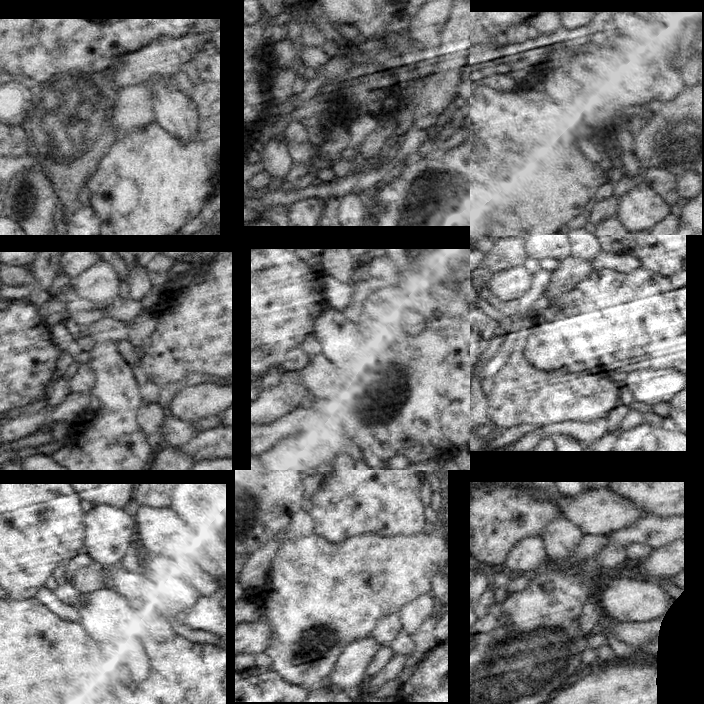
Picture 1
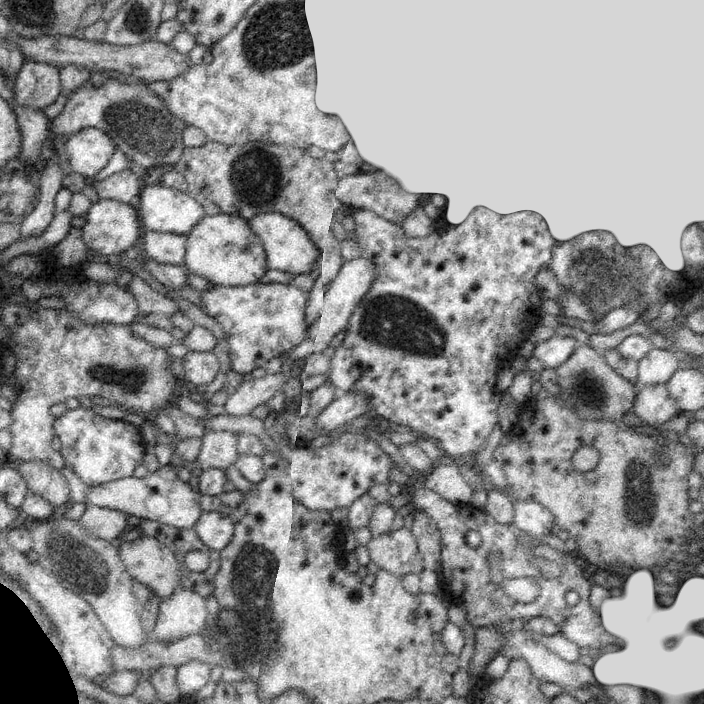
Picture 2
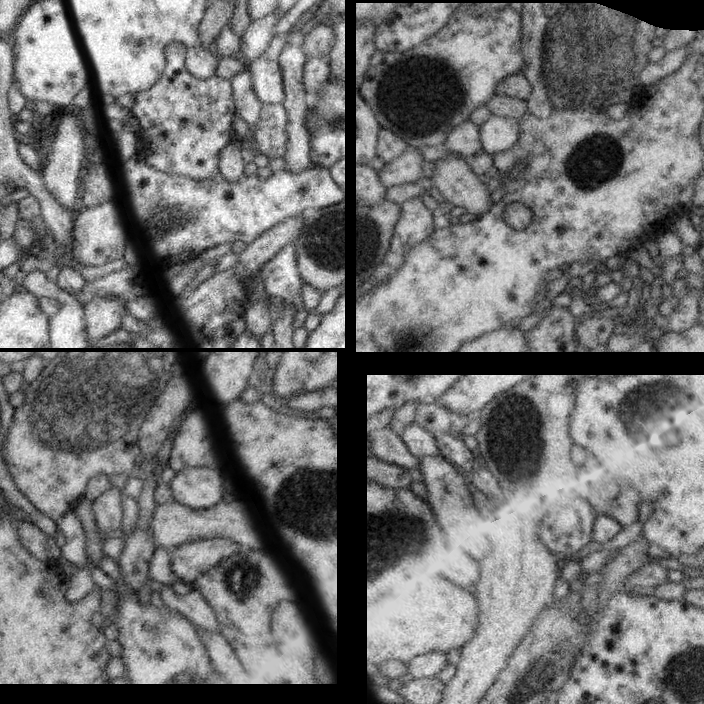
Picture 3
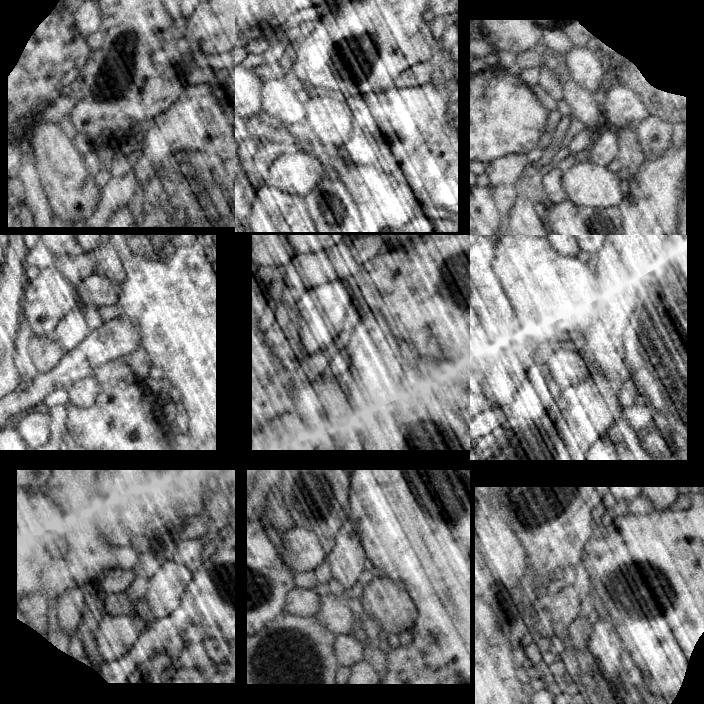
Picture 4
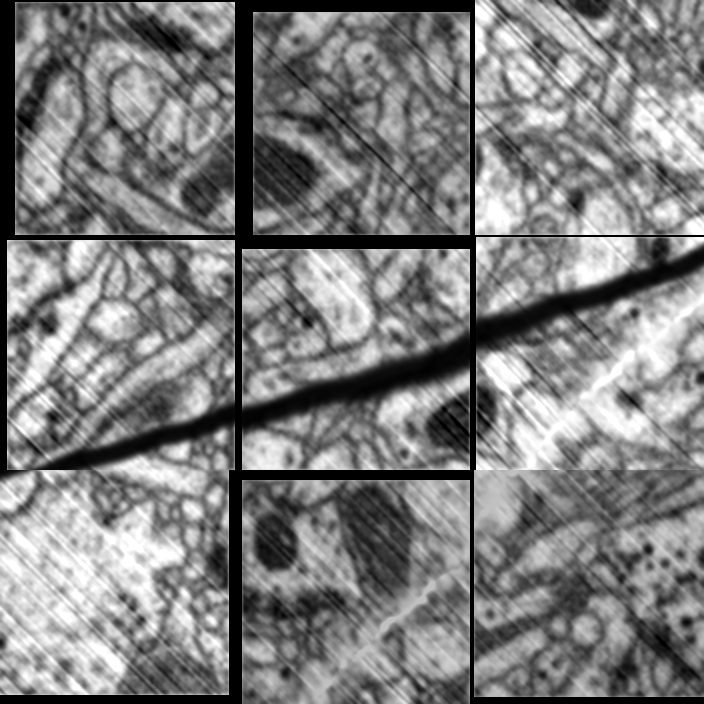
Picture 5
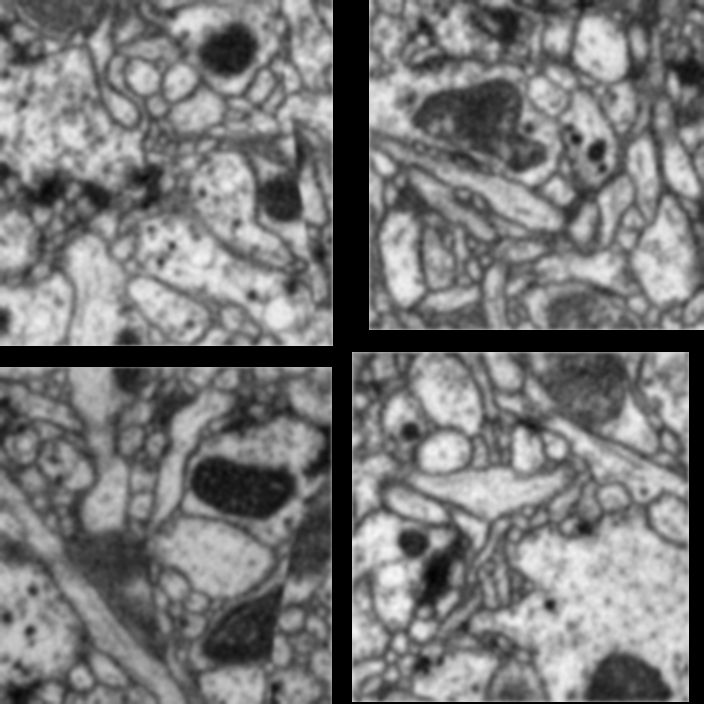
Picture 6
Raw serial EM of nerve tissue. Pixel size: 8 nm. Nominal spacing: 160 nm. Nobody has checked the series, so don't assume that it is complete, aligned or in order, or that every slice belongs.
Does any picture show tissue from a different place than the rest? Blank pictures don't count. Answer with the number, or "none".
none

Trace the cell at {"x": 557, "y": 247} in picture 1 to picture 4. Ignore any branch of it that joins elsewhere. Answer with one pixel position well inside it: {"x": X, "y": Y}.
{"x": 345, "y": 560}

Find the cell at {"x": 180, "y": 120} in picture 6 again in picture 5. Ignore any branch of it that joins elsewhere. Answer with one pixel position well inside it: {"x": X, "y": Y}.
{"x": 484, "y": 86}

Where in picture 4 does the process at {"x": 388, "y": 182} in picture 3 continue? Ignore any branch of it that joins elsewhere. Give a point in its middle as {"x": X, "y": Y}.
{"x": 332, "y": 612}

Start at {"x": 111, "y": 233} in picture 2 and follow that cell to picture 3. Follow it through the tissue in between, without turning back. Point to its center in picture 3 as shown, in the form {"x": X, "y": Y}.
{"x": 192, "y": 559}

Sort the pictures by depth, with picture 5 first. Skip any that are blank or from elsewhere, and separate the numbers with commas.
5, 6, 3, 4, 1, 2

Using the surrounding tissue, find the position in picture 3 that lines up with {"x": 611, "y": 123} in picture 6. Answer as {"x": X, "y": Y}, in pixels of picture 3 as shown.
{"x": 95, "y": 190}

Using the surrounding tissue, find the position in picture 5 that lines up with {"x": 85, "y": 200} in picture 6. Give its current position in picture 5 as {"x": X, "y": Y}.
{"x": 619, "y": 203}

